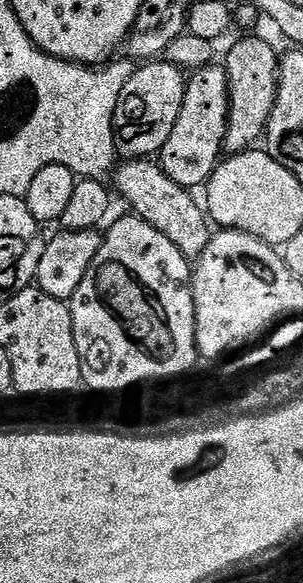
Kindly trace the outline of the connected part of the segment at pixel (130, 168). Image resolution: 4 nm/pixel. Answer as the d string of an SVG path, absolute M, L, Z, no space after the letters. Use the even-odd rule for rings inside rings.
M130 158L116 168L118 192L131 204L133 215L147 220L160 230L188 258L197 258L208 246L212 235L212 224L203 205L193 200L191 193L182 188L153 159ZM154 163L154 164L153 164Z

